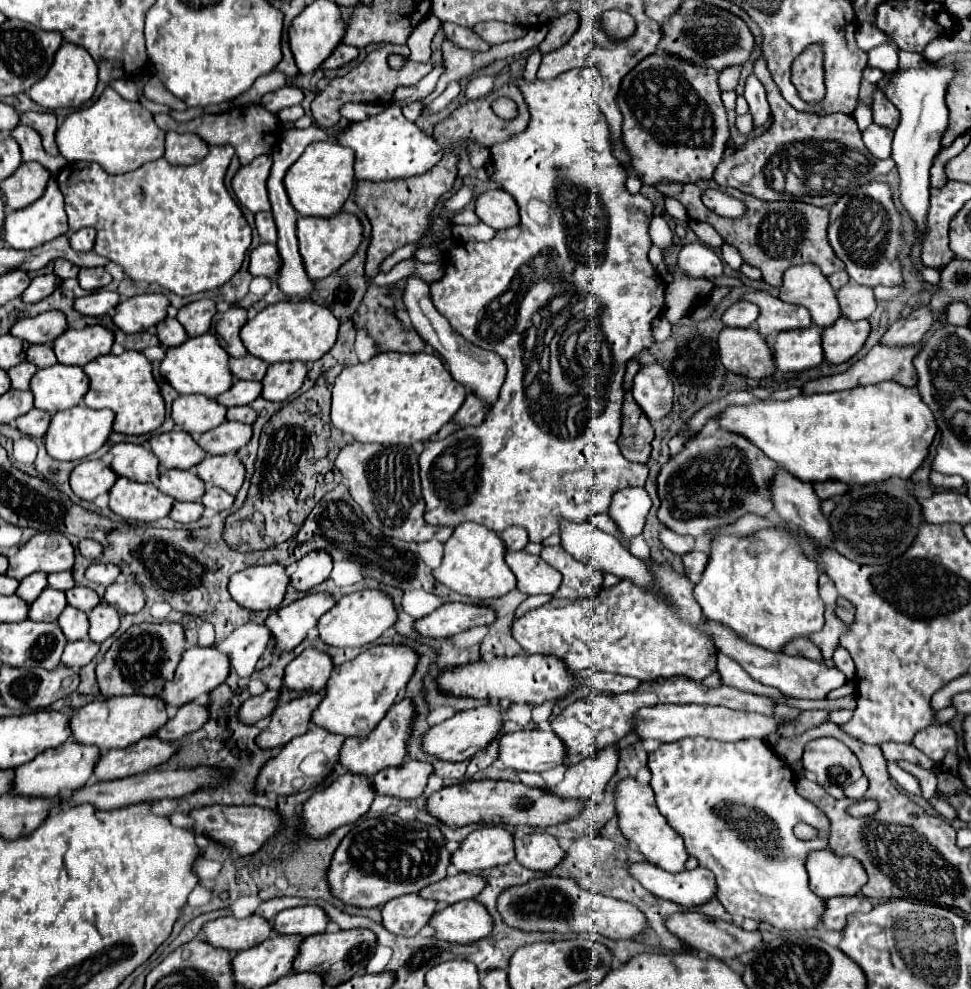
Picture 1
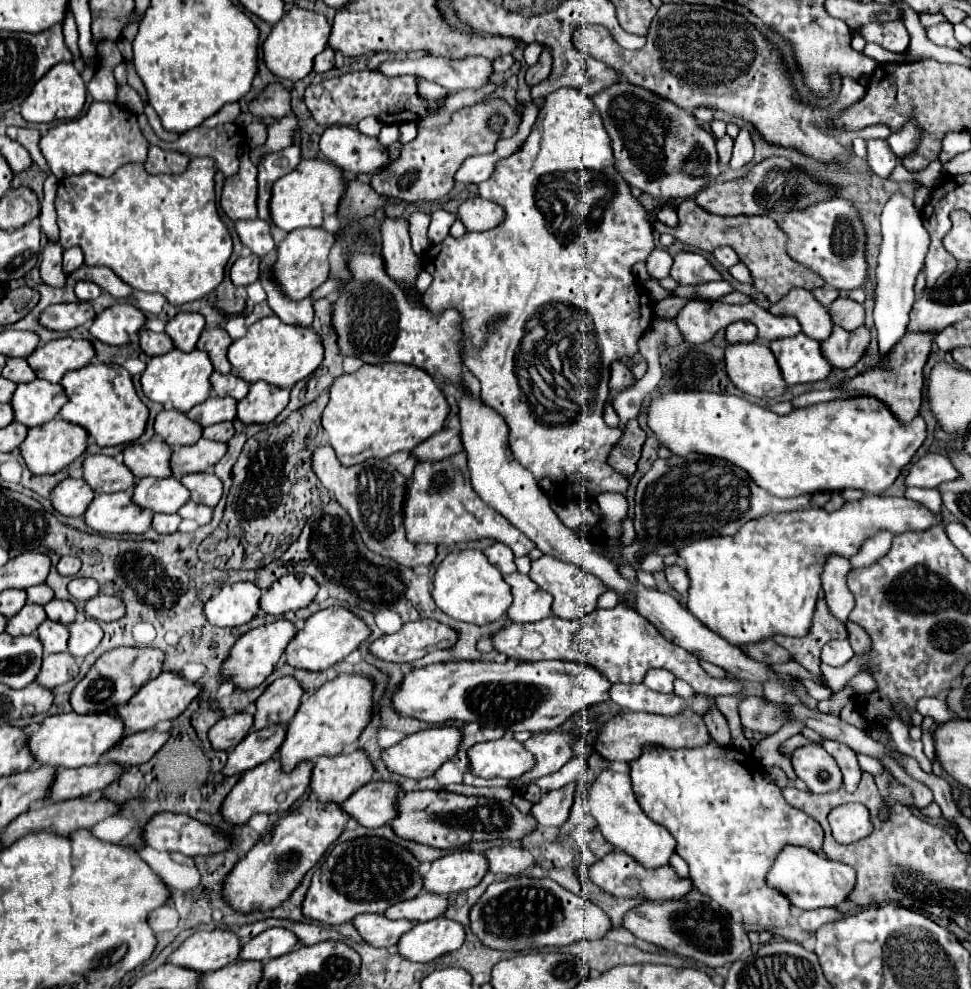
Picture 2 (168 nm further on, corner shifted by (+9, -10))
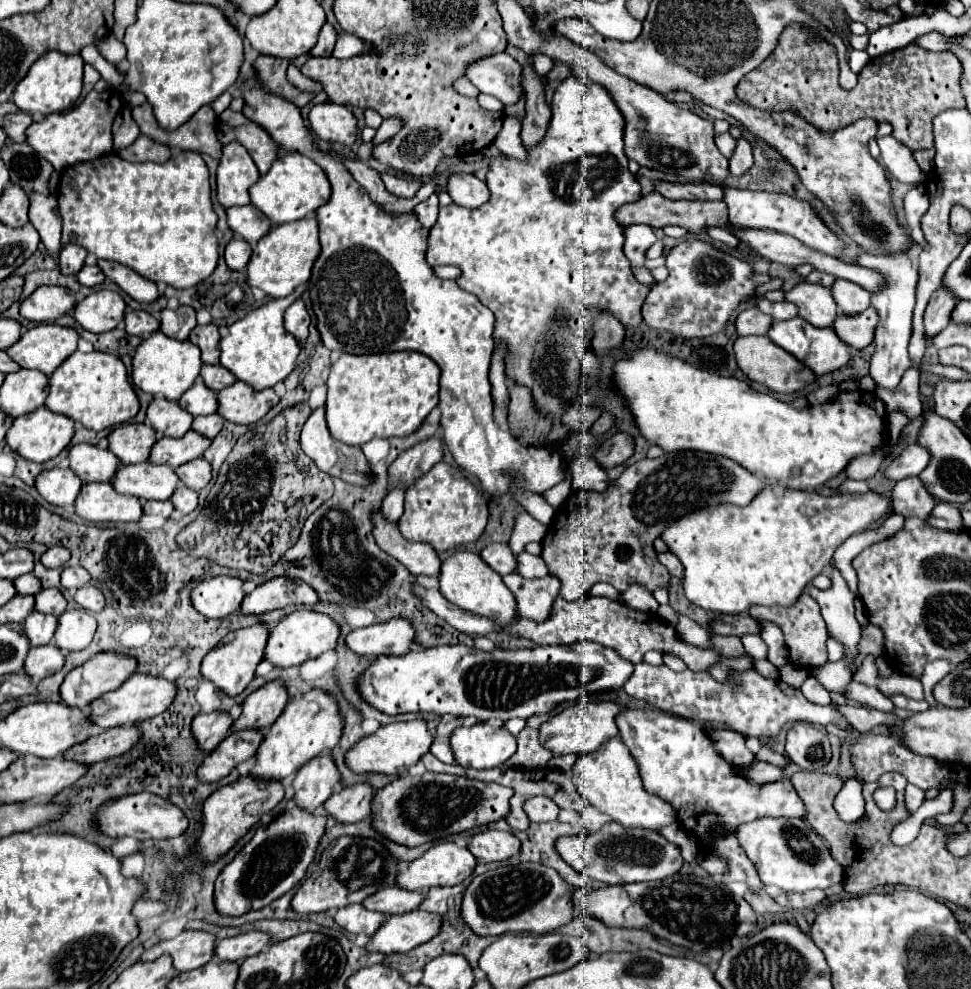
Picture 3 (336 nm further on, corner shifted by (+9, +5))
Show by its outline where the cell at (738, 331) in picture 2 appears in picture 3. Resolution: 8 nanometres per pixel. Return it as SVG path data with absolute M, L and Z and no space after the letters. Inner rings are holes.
M746 307L736 317L738 335L766 335L770 325L772 325L772 317L756 307Z

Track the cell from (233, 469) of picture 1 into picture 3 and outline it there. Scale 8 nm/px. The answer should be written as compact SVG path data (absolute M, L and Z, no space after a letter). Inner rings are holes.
M204 457L188 461L176 469L182 483L194 491L202 491L212 481L212 467Z

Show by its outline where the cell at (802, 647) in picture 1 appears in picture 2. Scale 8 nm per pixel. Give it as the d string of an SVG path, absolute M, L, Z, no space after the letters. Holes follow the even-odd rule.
M762 640L762 644L746 644L746 648L740 648L740 650L752 660L766 662L766 664L780 664L780 662L792 660L792 656L774 640Z

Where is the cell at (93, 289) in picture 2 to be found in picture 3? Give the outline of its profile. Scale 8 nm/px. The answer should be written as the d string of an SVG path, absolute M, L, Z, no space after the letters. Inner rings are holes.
M84 265L78 273L76 273L78 281L84 285L84 287L94 287L98 283L102 283L106 279L106 275L96 267L96 265Z

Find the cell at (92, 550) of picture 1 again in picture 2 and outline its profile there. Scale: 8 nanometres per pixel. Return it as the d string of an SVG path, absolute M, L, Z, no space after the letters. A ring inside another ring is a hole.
M64 556L64 558L60 558L60 562L56 564L56 570L58 570L58 574L62 574L62 576L74 576L74 574L80 570L80 560L74 558L74 556Z

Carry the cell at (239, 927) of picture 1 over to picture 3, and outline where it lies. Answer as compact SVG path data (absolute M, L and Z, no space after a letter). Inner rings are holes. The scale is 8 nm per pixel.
M182 931L174 939L160 941L142 953L140 961L156 961L162 953L170 953L178 973L206 965L216 951L216 935L208 931Z

